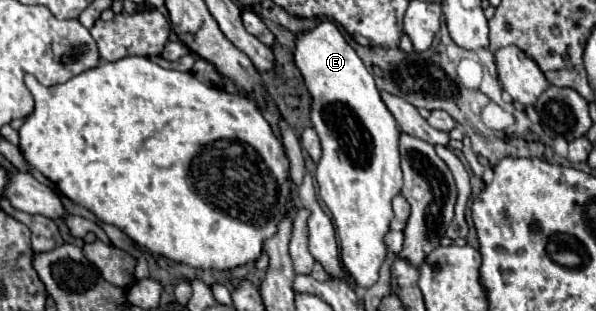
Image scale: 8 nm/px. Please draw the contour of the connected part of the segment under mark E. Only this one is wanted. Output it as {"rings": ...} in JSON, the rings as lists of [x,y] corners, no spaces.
{"rings":[[[324,19],[318,23],[316,29],[298,35],[294,61],[312,95],[310,119],[312,119],[314,129],[318,131],[318,137],[324,149],[322,159],[318,161],[316,181],[320,185],[320,195],[334,217],[336,233],[340,239],[340,259],[346,271],[354,277],[356,285],[368,289],[378,281],[380,265],[384,263],[388,255],[388,245],[384,237],[390,231],[390,221],[394,217],[392,199],[402,189],[400,151],[398,151],[400,127],[396,119],[392,117],[392,113],[382,103],[380,91],[376,89],[376,83],[372,75],[368,73],[368,69],[364,67],[362,59],[346,43],[346,39],[342,37],[342,33],[332,21]]]}

